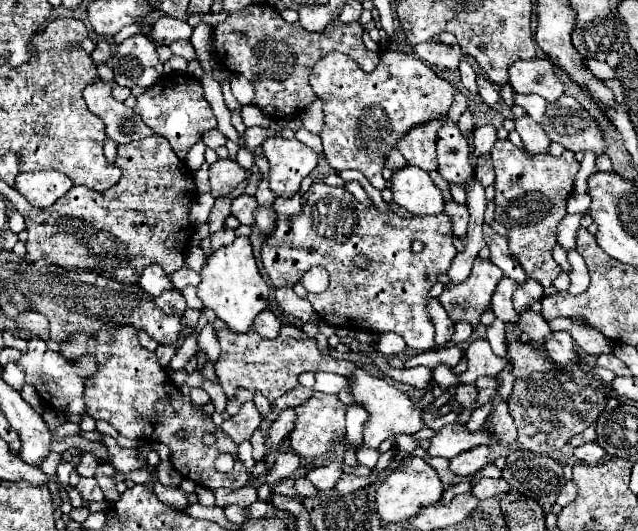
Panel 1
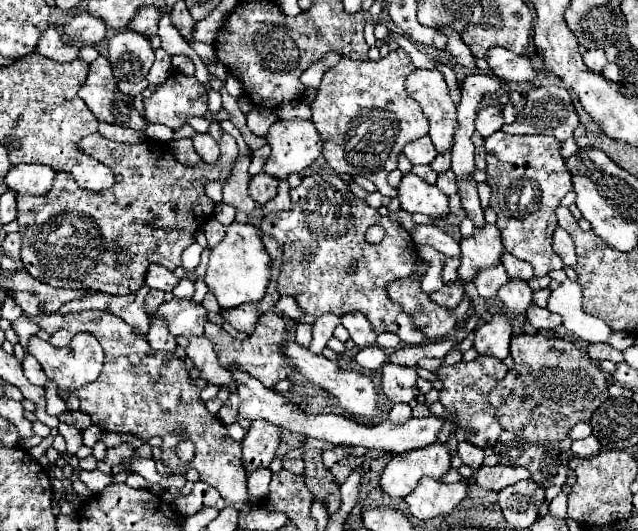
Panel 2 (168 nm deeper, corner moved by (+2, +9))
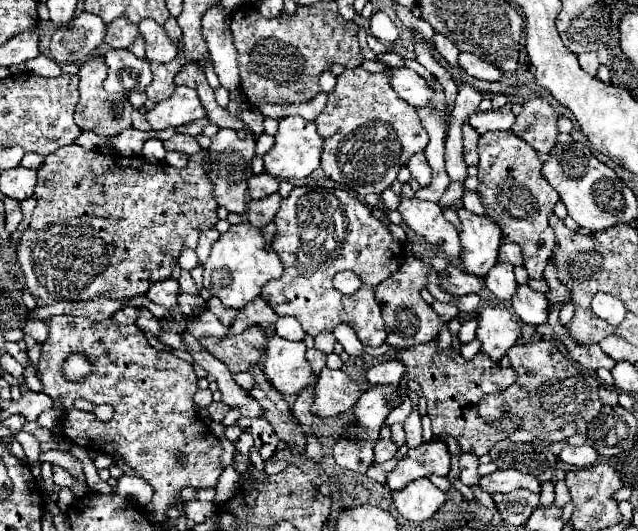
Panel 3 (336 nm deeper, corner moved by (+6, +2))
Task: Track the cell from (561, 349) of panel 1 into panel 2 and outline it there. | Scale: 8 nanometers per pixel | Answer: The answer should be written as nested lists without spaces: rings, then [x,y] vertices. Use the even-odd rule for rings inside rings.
[[[531,305],[527,309],[527,321],[535,327],[535,329],[557,329],[561,325],[561,315],[557,313],[551,313],[549,309],[545,307],[539,307],[539,305]]]

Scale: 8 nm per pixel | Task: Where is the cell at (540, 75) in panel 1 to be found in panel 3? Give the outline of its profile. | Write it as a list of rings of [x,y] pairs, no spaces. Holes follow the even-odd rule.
[[[461,52],[459,54],[459,64],[461,64],[461,68],[467,74],[471,74],[471,76],[475,76],[479,80],[495,82],[495,80],[501,80],[503,78],[503,72],[497,66],[493,66],[487,60],[481,60],[479,56],[473,56],[469,52]]]

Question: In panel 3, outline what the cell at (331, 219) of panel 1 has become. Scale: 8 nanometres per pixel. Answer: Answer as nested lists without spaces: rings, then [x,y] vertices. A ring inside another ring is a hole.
[[[307,186],[293,188],[291,194],[281,200],[281,208],[273,222],[277,226],[277,232],[273,238],[273,250],[281,258],[285,272],[281,278],[269,282],[263,288],[261,292],[263,300],[279,316],[295,316],[301,322],[303,330],[311,336],[317,336],[323,330],[333,330],[341,322],[349,322],[357,330],[363,346],[385,344],[387,330],[373,292],[377,284],[387,280],[405,262],[407,258],[405,246],[393,240],[391,232],[377,218],[371,216],[371,210],[363,202],[359,202],[355,196],[339,188],[307,188]],[[341,270],[353,270],[363,280],[363,286],[351,296],[341,294],[331,282],[333,276]]]

